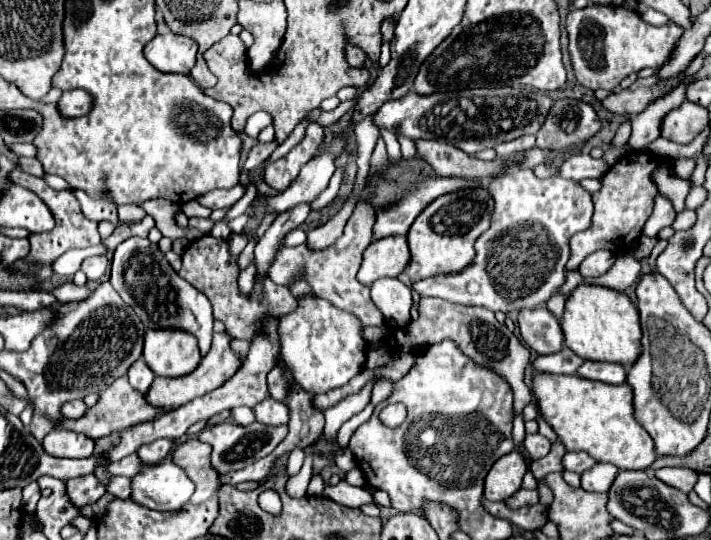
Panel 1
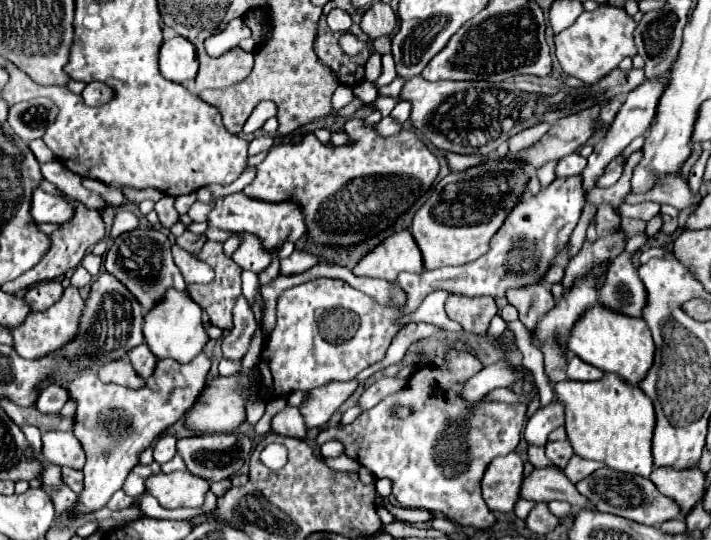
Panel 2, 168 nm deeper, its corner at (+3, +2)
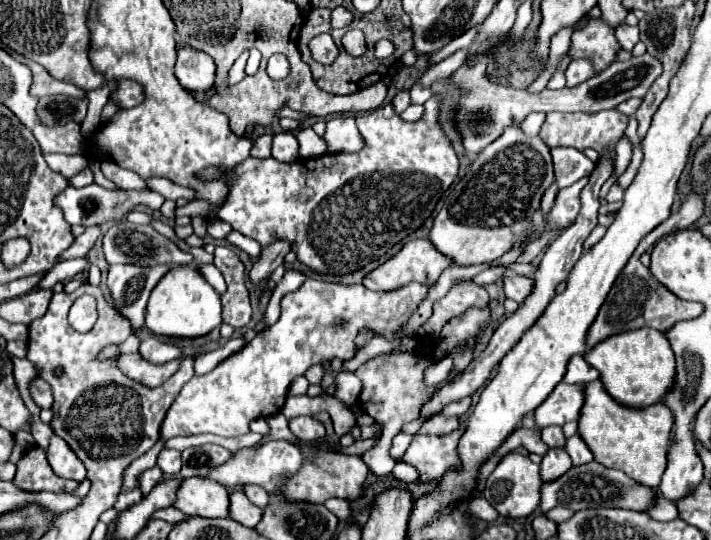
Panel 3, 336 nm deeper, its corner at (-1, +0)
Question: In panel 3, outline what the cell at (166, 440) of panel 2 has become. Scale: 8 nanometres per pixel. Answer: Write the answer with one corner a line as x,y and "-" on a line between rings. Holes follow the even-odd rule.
162,450
158,458
158,466
164,474
178,474
180,472
180,452
178,450

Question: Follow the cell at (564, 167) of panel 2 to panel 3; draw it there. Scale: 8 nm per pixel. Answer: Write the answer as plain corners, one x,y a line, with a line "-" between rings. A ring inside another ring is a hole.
556,146
552,148
554,170
556,170
556,184
558,188
566,188
576,180
590,176
594,170
594,162
584,156
584,152
572,146

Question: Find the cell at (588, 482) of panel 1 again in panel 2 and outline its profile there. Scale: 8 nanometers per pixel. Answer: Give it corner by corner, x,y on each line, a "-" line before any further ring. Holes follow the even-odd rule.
572,456
572,460
568,462
568,468
564,468
564,474
568,476
568,480
572,484
578,484
580,480
588,478
590,474
594,474
596,470
600,470
602,464
600,462
594,462
594,460
584,460
580,456

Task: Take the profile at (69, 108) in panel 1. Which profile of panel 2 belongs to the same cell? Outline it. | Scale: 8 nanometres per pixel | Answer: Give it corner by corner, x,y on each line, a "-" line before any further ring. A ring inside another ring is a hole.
90,82
90,84
86,84
82,98
84,98
86,106
100,106
112,98
112,90
102,82

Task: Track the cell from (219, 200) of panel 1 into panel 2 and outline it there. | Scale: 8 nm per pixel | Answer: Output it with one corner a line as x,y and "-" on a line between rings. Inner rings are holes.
194,202
188,214
190,214
190,218
192,218
194,222
206,222
206,220
208,220
208,214
212,212
212,208
214,208
214,206
210,206
210,204

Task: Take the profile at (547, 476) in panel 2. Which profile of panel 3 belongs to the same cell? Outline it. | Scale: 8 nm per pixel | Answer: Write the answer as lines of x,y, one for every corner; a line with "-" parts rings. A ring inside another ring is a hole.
550,448
544,456
542,456
542,464
540,464
540,474
544,482
550,482
552,478
560,478
560,474
564,474
564,470
568,470
568,466
572,466
572,460
568,458
564,448

